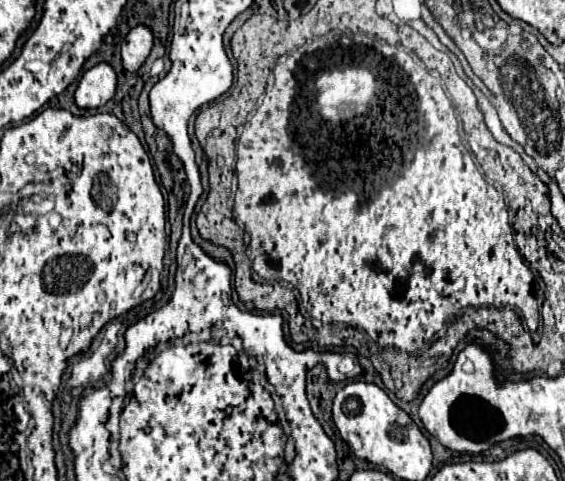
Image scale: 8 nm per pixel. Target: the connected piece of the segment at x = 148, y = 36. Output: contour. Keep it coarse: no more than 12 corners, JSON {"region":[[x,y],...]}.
{"region":[[135,26],[121,44],[123,66],[137,72],[153,48],[149,26]]}

